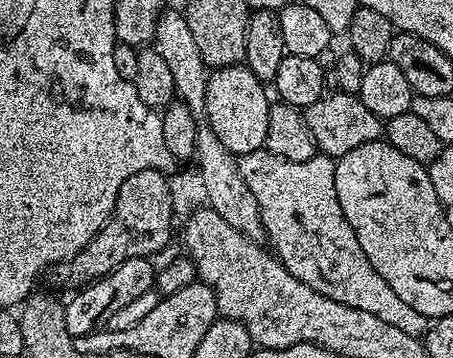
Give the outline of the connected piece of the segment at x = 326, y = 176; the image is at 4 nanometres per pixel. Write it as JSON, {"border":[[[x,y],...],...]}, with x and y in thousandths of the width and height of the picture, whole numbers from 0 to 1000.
{"border":[[[585,411],[532,436],[534,494],[565,553],[565,575],[574,575],[574,609],[587,626],[587,670],[603,712],[662,788],[689,799],[689,810],[759,844],[759,855],[823,877],[892,922],[892,933],[938,941],[943,883],[927,877],[927,866],[909,866],[830,765],[821,732],[812,732],[812,709],[795,687],[795,665],[768,631],[768,609],[751,587],[751,553],[742,553],[737,461],[731,439],[709,430],[680,441],[680,453],[636,453],[609,441]]]}

